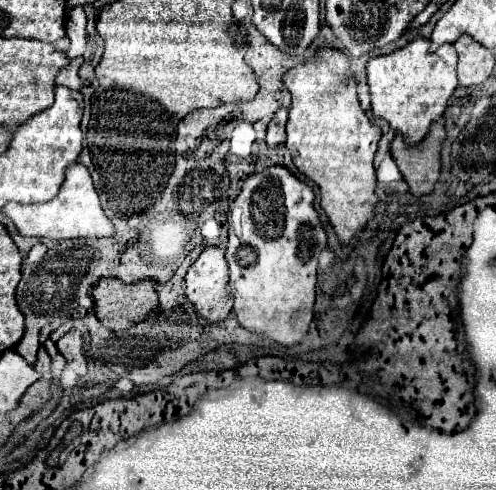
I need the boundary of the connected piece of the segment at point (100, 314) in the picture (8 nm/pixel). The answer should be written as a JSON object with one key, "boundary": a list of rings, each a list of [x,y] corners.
{"boundary":[[[116,277],[100,279],[100,283],[92,287],[92,299],[96,317],[112,331],[128,329],[158,305],[158,295],[150,279],[130,285]]]}

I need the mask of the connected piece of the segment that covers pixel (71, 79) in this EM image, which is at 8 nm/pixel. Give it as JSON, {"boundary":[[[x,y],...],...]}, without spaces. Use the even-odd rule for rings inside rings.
{"boundary":[[[82,57],[70,59],[70,63],[68,63],[64,69],[60,69],[60,73],[56,75],[56,83],[58,83],[58,85],[66,85],[66,87],[70,87],[70,89],[80,89],[78,69],[80,69],[82,61],[84,61]]]}

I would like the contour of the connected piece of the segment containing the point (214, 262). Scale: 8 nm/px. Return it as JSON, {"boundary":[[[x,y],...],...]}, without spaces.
{"boundary":[[[220,245],[206,247],[186,273],[186,297],[196,307],[198,315],[212,323],[212,321],[226,319],[232,311],[234,297],[226,289],[228,289],[228,263],[224,259],[224,247]]]}

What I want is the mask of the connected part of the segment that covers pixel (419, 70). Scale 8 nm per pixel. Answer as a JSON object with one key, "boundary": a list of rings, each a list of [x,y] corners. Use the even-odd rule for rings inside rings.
{"boundary":[[[416,37],[402,49],[396,49],[388,55],[370,57],[366,71],[372,113],[386,119],[408,145],[418,143],[418,139],[426,135],[430,123],[444,113],[450,95],[458,87],[456,63],[458,55],[454,45],[442,45],[434,55],[430,53],[430,41],[426,37]]]}

